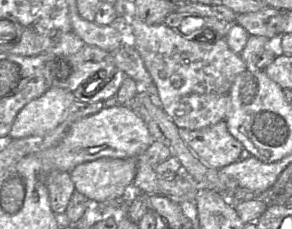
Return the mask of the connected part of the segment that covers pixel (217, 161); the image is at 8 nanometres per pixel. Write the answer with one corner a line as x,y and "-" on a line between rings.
225,120
198,129
179,129
179,134
191,151
207,166
221,169
238,161
242,143
233,137

